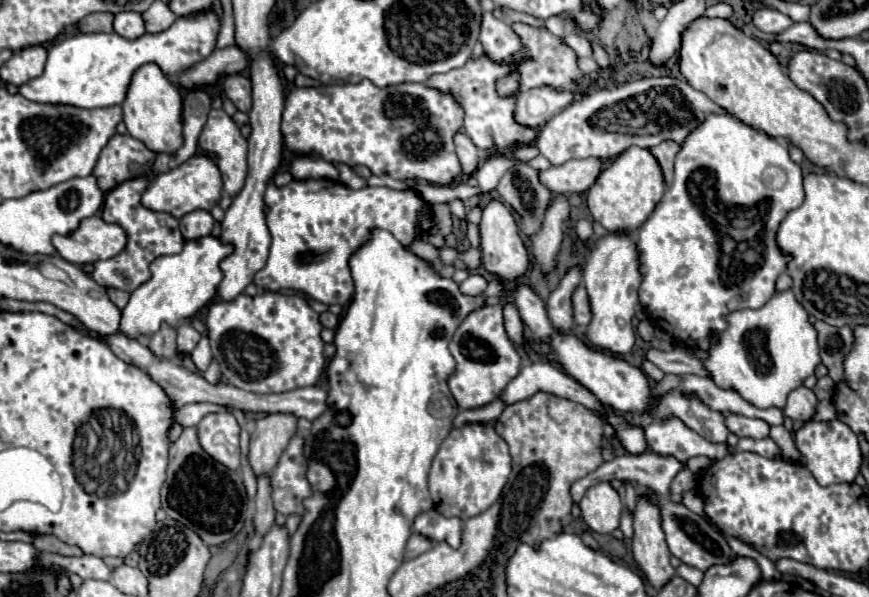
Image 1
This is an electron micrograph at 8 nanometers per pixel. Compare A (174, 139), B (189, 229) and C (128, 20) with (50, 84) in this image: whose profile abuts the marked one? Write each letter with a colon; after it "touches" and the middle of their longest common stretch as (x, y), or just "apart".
A: touches (137, 69)
B: apart
C: touches (126, 37)

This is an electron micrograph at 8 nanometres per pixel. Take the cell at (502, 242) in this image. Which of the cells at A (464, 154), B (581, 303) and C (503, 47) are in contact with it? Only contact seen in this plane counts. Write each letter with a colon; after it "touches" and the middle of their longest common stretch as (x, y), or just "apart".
A: apart
B: apart
C: apart

